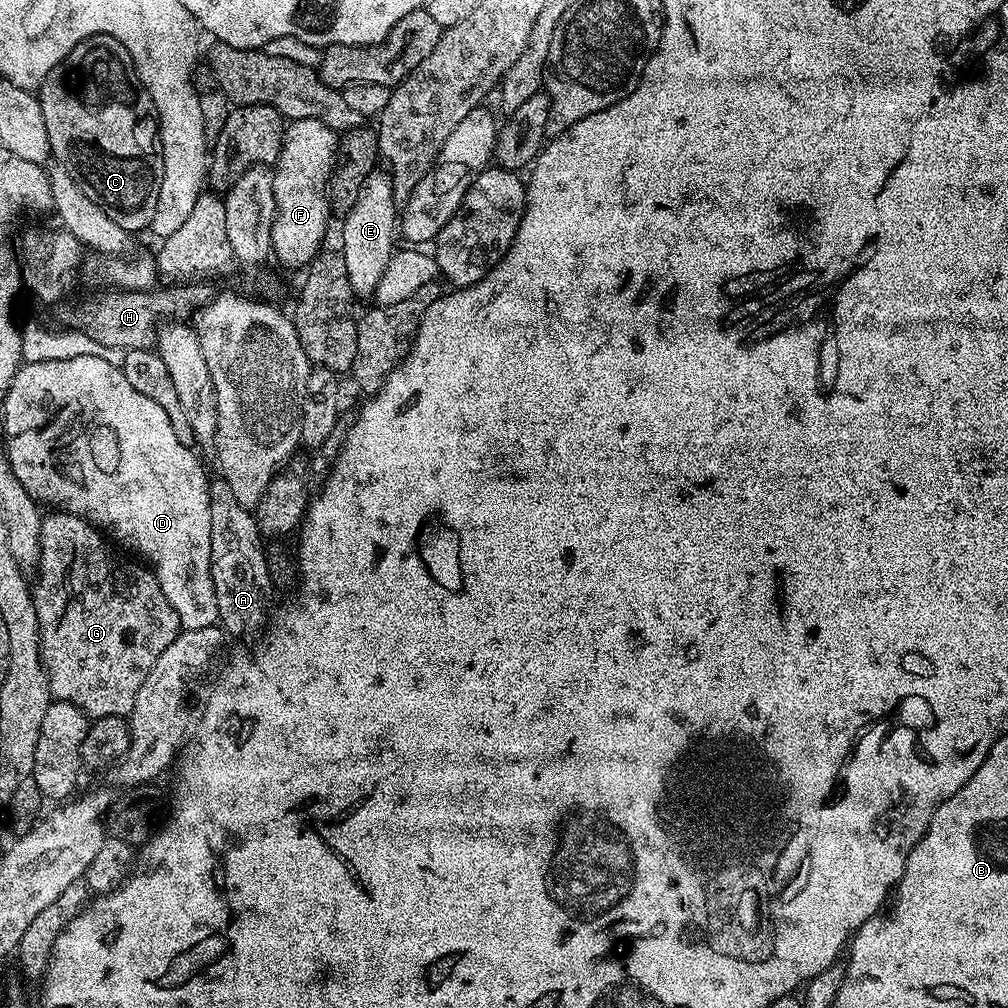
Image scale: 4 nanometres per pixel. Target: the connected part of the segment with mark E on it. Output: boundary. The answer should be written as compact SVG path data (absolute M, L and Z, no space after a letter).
M377 170L368 175L358 202L354 202L348 215L343 217L342 224L344 229L340 232L338 248L344 254L350 286L357 297L364 296L367 292L369 295L375 289L378 278L382 278L382 270L386 270L397 247L398 202L392 196L392 178L387 171Z

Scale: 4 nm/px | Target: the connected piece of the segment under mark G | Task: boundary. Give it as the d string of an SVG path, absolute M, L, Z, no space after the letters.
M63 510L51 514L53 516L43 517L40 526L40 559L32 588L40 627L40 657L48 675L48 685L55 699L78 706L90 718L127 717L146 674L180 633L180 619L174 606L166 602L166 594L162 594L155 572L143 563L131 564L115 556L113 545L84 517Z

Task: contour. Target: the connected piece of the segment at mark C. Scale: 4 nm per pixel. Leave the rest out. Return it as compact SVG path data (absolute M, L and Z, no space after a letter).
M91 36L78 42L78 46L74 46L74 50L70 50L70 54L66 54L66 58L62 58L62 62L58 62L58 66L54 66L54 70L50 70L48 77L40 81L38 99L42 106L42 118L46 118L46 134L50 138L52 156L60 159L57 161L71 174L74 182L78 182L78 186L82 186L82 194L86 194L86 198L90 198L90 202L94 202L109 213L112 220L118 222L118 226L122 226L122 230L139 234L143 228L144 231L151 229L154 210L158 206L158 198L161 195L160 187L164 169L164 153L160 150L160 121L156 115L156 105L150 98L146 86L136 77L134 62L126 50L126 46L122 42L118 42L116 36Z

